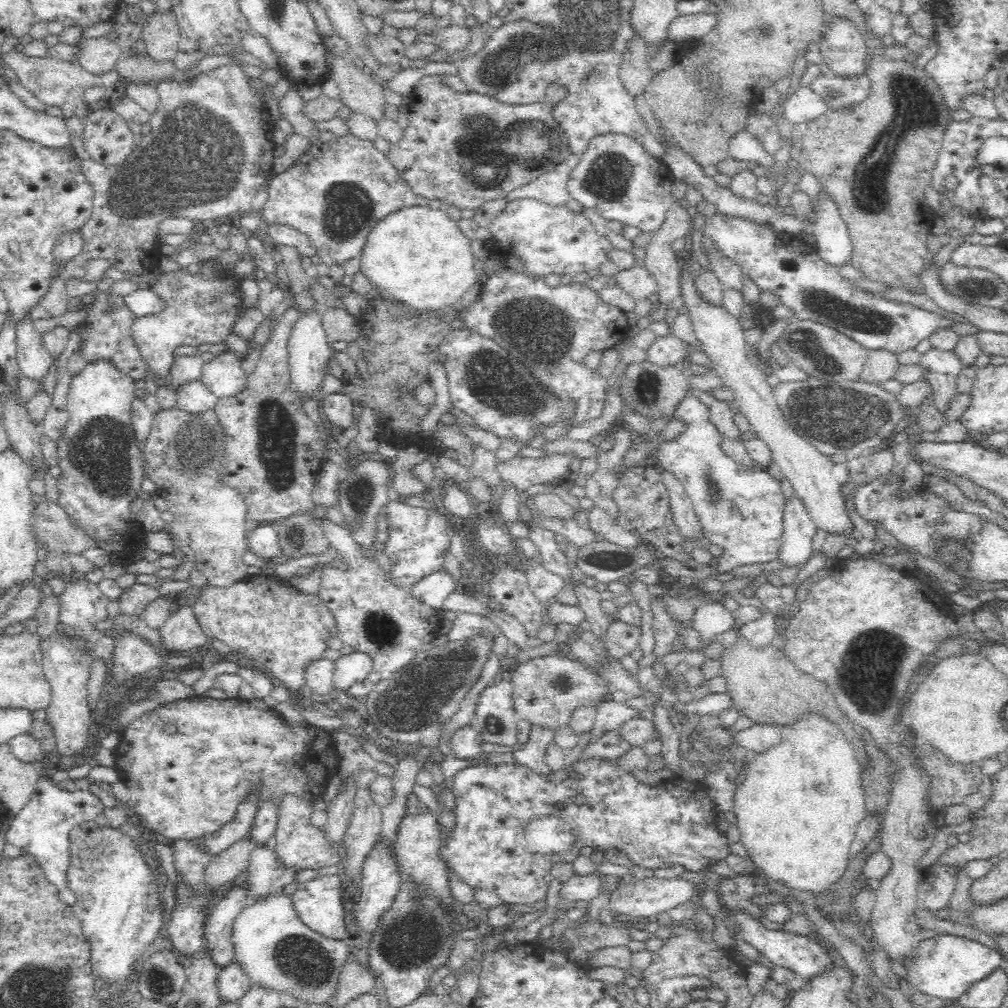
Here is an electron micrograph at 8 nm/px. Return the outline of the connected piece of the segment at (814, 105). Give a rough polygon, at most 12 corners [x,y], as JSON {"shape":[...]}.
{"shape":[[801,83],[781,103],[793,126],[826,113],[824,101]]}

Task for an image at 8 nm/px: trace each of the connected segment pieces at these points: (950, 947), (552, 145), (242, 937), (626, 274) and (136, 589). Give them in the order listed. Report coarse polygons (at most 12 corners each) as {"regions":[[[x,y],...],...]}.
{"regions":[[[953,934],[924,938],[913,988],[951,1003],[1002,969],[1001,950]],[[420,77],[386,155],[476,210],[572,153],[552,102]],[[284,894],[244,906],[234,962],[251,988],[327,1005],[348,944]],[[645,267],[619,270],[610,283],[632,301],[654,298],[656,281]],[[135,582],[119,598],[120,616],[142,621],[158,590]]]}

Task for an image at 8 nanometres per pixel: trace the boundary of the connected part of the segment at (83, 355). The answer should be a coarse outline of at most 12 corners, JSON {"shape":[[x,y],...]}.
{"shape":[[112,305],[74,329],[74,356],[85,367],[112,364],[133,383],[147,367],[132,346],[136,321],[128,305]]}

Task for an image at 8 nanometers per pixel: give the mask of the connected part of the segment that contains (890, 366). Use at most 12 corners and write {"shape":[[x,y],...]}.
{"shape":[[869,350],[860,380],[884,382],[901,364],[898,354]]}

